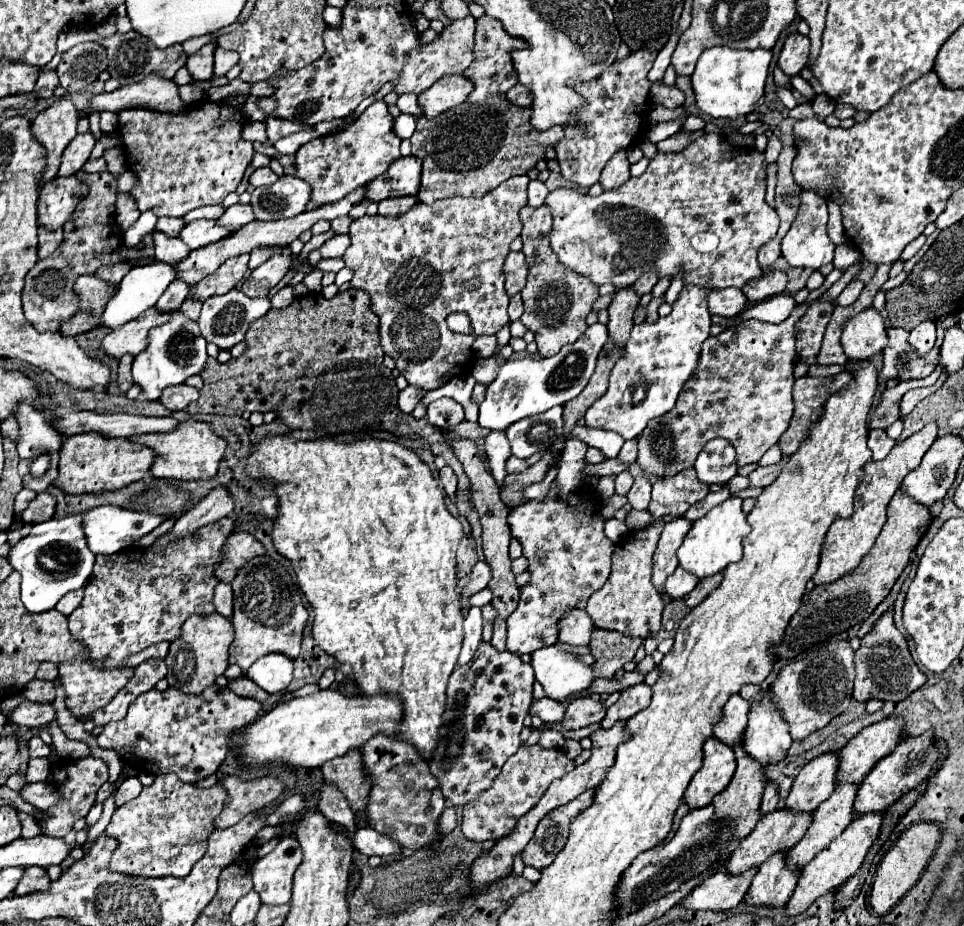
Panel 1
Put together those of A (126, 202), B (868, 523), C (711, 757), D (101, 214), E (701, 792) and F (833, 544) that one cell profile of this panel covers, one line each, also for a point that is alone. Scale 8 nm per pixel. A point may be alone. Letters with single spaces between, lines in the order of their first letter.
A
B F
C E
D

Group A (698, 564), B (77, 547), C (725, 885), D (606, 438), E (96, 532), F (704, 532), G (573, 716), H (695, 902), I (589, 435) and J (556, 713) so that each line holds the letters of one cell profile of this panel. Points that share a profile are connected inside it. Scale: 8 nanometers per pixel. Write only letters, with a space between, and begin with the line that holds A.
A F
B
C H
D I
E
G
J

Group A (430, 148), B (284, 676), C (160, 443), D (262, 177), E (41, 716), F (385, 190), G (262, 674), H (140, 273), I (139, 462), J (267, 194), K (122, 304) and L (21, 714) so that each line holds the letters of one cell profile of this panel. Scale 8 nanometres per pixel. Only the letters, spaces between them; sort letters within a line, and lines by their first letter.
A
B G
C
D
E L
F
H K
I
J

